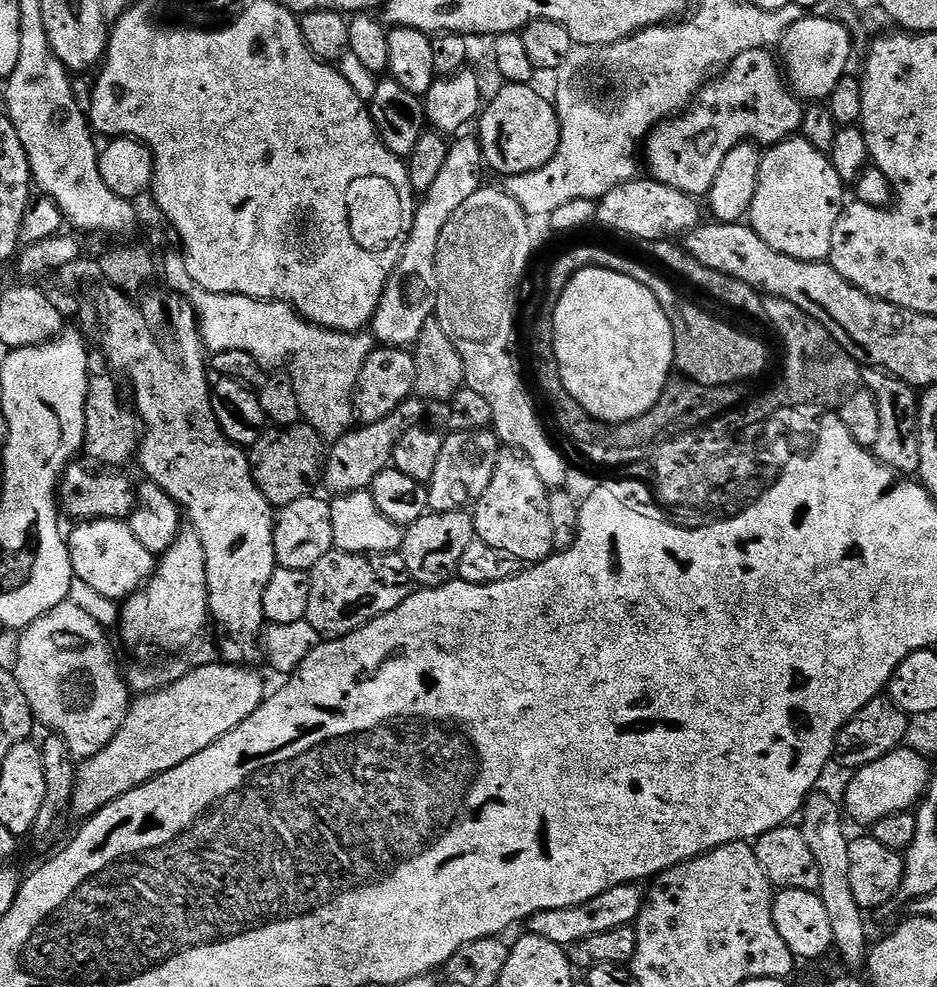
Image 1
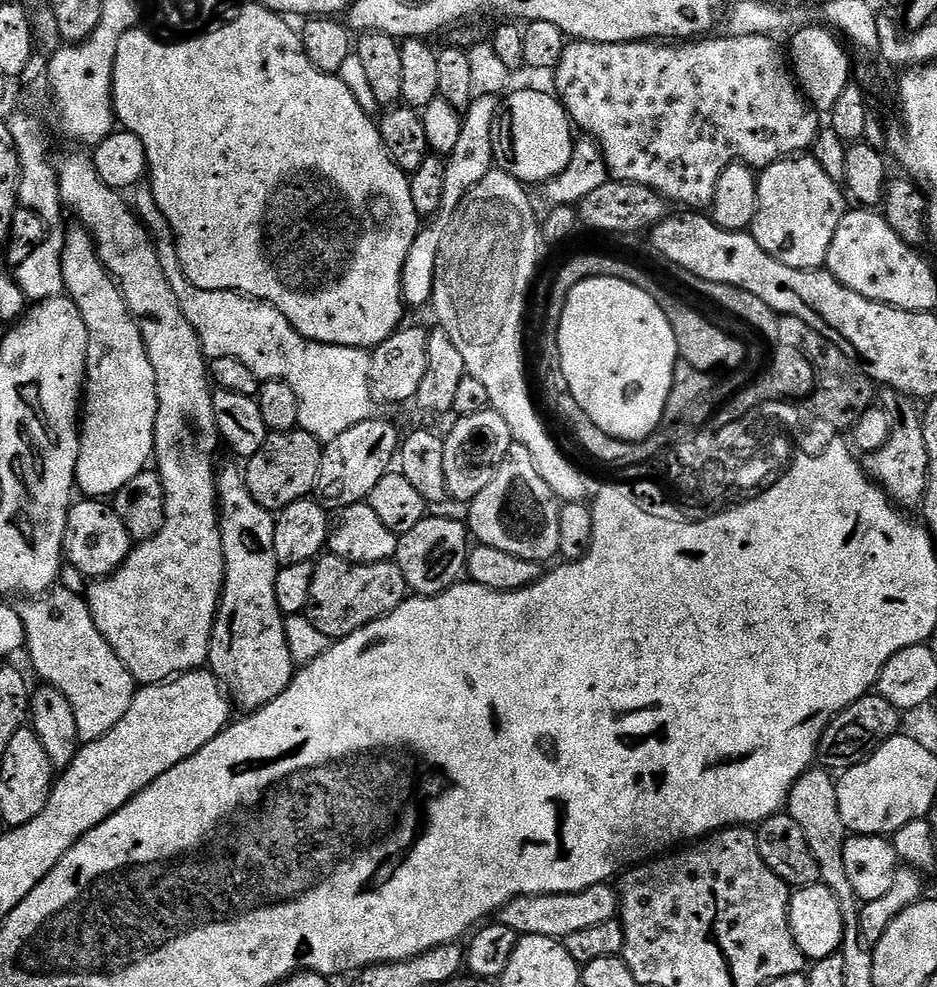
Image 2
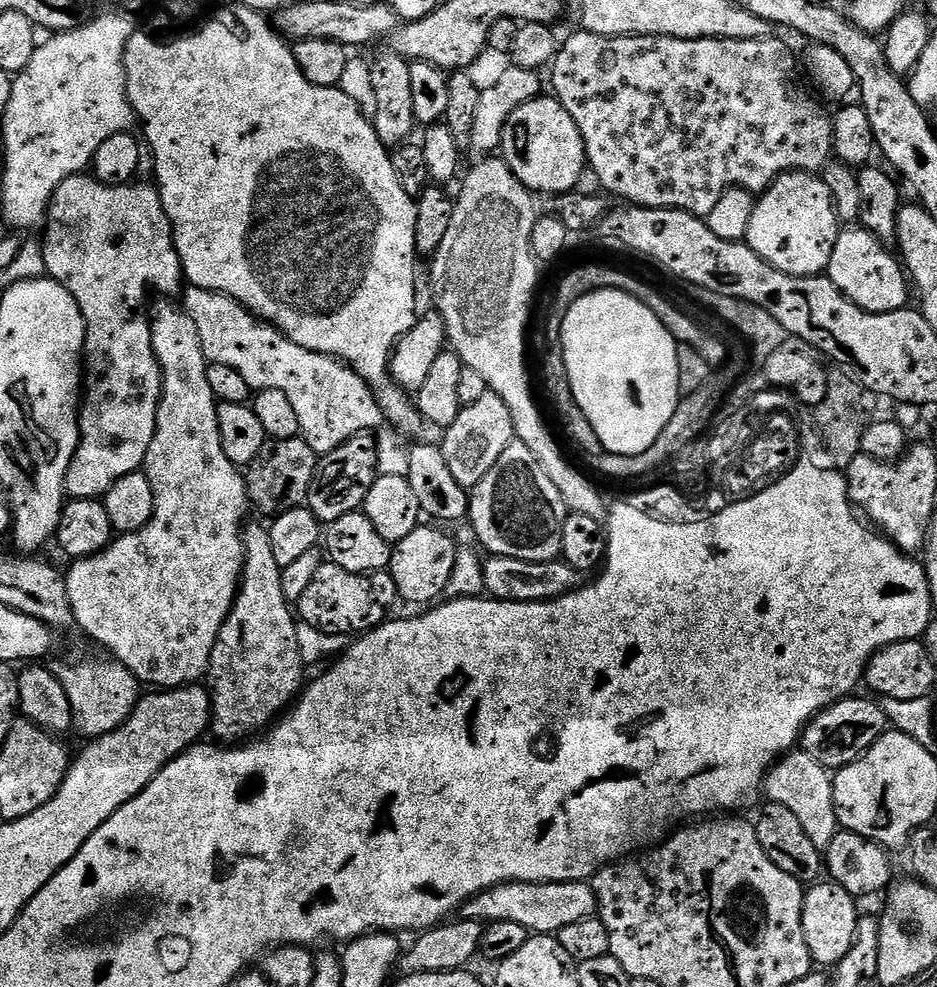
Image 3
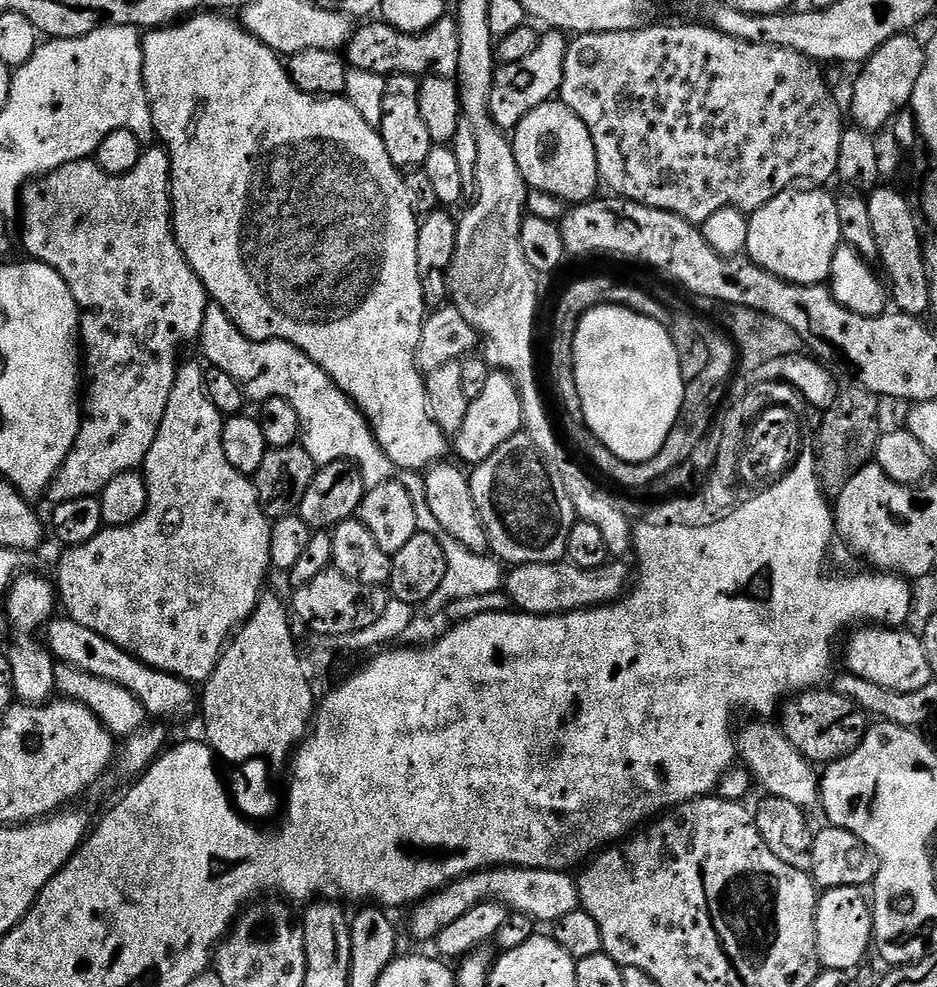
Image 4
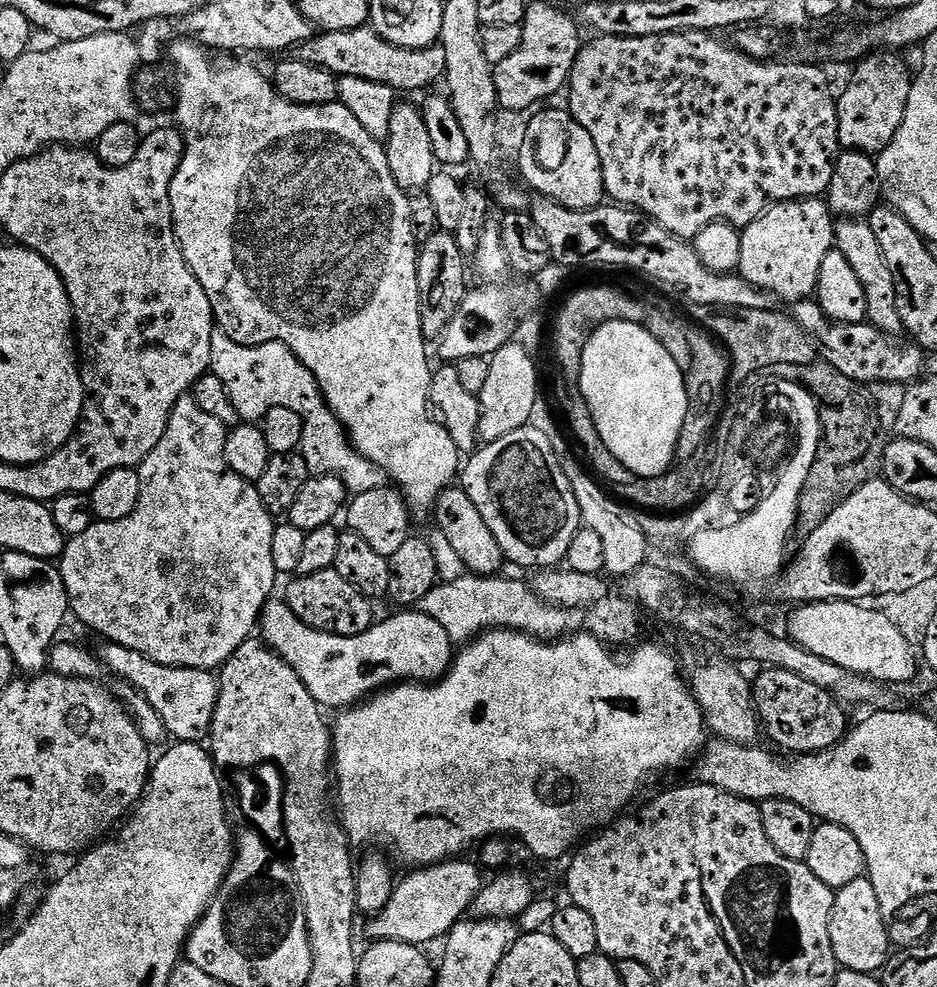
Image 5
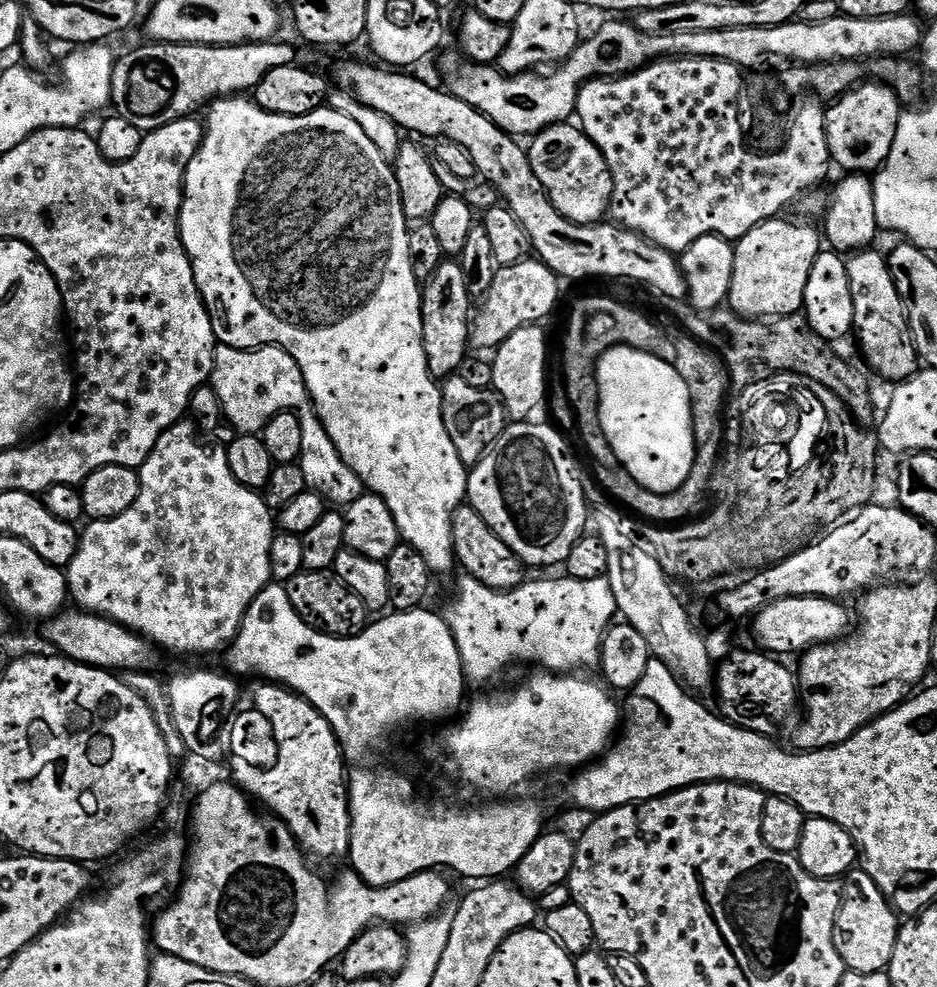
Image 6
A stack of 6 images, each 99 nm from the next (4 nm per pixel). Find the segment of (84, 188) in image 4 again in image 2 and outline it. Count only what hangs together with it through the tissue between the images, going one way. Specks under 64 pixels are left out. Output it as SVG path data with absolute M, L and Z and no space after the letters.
M75 226L64 236L64 248L59 249L62 262L64 291L68 299L78 306L82 322L88 331L88 371L84 377L82 393L82 423L80 425L80 449L76 467L76 488L88 498L112 498L130 478L149 467L156 450L156 419L158 418L158 390L154 378L154 366L142 342L136 317L128 309L124 295L120 293L112 275L96 257L96 248L88 229Z

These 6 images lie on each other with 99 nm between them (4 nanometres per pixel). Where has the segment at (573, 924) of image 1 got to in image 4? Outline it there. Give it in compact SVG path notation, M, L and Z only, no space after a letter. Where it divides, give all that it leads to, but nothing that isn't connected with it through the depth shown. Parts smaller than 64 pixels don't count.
M511 866L484 868L480 872L472 872L468 876L463 876L461 880L455 880L453 884L447 884L439 892L433 892L431 896L420 901L411 909L412 936L416 940L435 941L436 936L442 934L442 930L446 930L446 926L452 925L457 918L462 918L462 914L466 914L466 910L474 910L474 906L478 906L482 902L498 902L512 912L526 914L537 925L551 926L558 918L563 918L566 914L574 914L574 910L580 907L580 886L577 877L572 875L571 871L559 872L558 870Z

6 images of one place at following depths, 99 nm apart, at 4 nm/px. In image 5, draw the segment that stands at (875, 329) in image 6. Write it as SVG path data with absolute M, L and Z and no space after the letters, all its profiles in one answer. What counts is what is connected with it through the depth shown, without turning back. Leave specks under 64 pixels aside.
M848 218L836 224L835 251L850 262L854 274L858 274L858 282L866 292L867 323L873 324L889 338L896 338L904 332L902 318L898 318L898 302L896 301L896 287L894 278L890 274L890 266L886 266L886 258L882 258L882 250L878 246L878 238L874 238L874 230L864 218Z

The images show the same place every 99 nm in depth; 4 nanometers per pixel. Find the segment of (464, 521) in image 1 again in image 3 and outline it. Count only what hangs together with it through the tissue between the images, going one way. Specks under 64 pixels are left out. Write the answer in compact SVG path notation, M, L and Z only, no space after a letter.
M427 526L416 528L392 549L390 571L394 578L396 595L403 603L405 600L408 604L428 606L439 601L445 595L443 592L447 590L448 583L456 572L455 542L440 529L443 527L432 527L436 528L427 528Z

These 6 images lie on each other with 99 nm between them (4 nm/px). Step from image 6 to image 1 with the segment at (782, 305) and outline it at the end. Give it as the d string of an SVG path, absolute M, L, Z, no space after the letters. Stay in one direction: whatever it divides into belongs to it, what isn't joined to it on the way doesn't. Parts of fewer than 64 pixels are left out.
M797 134L789 136L780 144L773 144L760 157L760 173L758 174L758 194L754 196L752 210L750 213L750 227L758 234L758 238L762 238L762 242L766 242L766 246L770 246L774 250L778 250L778 254L786 254L790 258L798 258L806 262L827 261L830 254L830 242L834 242L834 226L838 226L838 218L844 213L846 207L846 199L844 200L844 191L846 185L844 180L838 174L838 170L834 170L831 159L825 153L820 152L814 146L810 146L810 142L806 142L803 136Z

